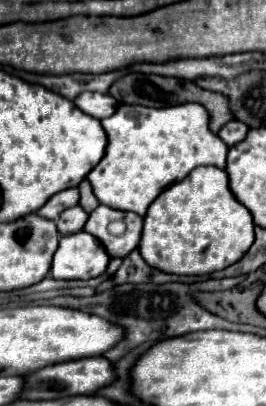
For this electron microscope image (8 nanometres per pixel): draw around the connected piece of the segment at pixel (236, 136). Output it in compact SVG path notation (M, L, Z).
M230 121L226 127L222 127L220 129L220 139L224 139L224 143L228 145L228 147L232 147L232 145L236 145L236 143L240 143L240 141L244 141L246 139L246 135L248 135L248 125L244 125L244 123L240 123L240 121Z

